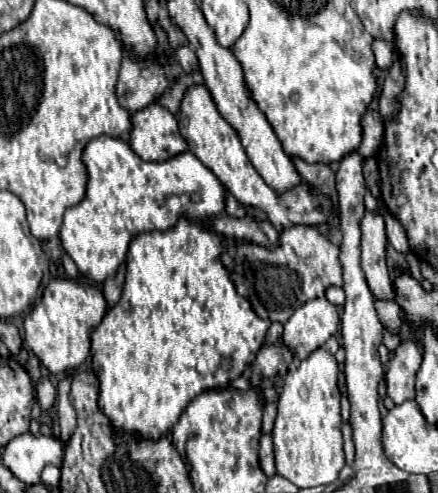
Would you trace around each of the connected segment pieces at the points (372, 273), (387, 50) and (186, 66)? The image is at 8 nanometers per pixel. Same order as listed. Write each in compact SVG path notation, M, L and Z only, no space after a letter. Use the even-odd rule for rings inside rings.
M365 213L361 221L361 267L365 271L371 293L377 299L393 299L393 285L387 269L387 235L383 217L377 213Z
M375 39L373 41L373 53L375 53L375 65L379 69L389 69L391 63L393 63L393 45L387 43L387 41L381 41L381 39Z
M177 47L177 49L173 51L173 57L177 59L177 63L181 65L181 69L183 69L185 73L191 73L191 71L197 67L197 55L195 55L193 49L189 49L189 47Z

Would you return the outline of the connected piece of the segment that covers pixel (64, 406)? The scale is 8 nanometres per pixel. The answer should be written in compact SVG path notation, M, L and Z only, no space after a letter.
M67 376L64 380L60 381L57 386L57 414L60 424L60 440L66 443L72 433L74 432L77 421L75 410L69 401L69 391L72 381L72 376Z

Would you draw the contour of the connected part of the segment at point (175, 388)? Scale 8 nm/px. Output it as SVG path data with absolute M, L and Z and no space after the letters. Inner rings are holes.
M181 217L181 221L161 233L161 237L135 237L129 253L127 253L127 275L125 275L125 285L123 285L123 295L119 299L119 303L115 307L111 307L105 317L101 319L101 323L91 331L91 351L93 351L93 363L91 363L91 371L95 373L95 377L99 379L99 409L101 413L105 413L105 417L109 417L109 425L113 425L113 429L117 429L117 441L121 441L121 437L129 435L129 437L149 437L151 441L157 441L157 437L163 437L165 433L169 433L173 429L173 425L179 421L185 405L189 405L189 401L193 401L193 397L201 395L207 389L215 389L215 387L223 387L229 381L237 379L251 363L253 357L257 355L257 351L261 349L263 341L265 341L265 333L269 329L269 321L259 319L253 311L251 305L237 295L231 279L229 279L229 271L217 261L221 253L221 235L217 233L209 233L205 231L201 225L187 221L185 217Z

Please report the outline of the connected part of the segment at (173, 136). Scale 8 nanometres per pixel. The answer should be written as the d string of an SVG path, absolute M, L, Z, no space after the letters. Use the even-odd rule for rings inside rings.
M151 103L131 115L129 147L143 161L165 161L187 151L175 117L159 103Z

